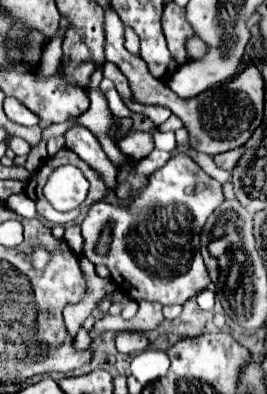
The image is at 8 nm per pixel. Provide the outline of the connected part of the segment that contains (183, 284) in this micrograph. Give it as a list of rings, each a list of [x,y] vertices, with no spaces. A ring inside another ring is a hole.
[[[175,156],[171,158],[163,168],[155,170],[147,184],[141,188],[141,192],[123,202],[123,204],[111,204],[107,200],[95,202],[87,216],[81,222],[81,234],[83,234],[83,256],[91,260],[93,264],[105,264],[111,270],[111,278],[117,284],[117,288],[127,290],[135,300],[147,300],[147,302],[159,302],[161,306],[171,304],[185,304],[189,298],[197,296],[205,286],[211,282],[209,272],[203,264],[203,258],[199,254],[199,234],[203,228],[203,222],[209,218],[209,214],[223,202],[223,188],[217,180],[207,176],[189,156]],[[107,220],[115,222],[113,232],[113,248],[109,254],[99,258],[99,254],[93,252],[95,242],[99,238],[101,226],[107,224]]]

